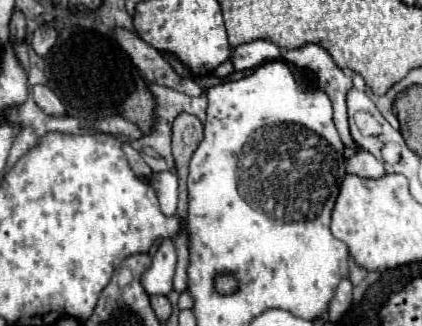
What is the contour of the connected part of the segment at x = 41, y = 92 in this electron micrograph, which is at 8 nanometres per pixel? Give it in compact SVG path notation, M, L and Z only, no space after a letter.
M34 85L32 87L32 97L36 101L36 105L46 113L46 115L52 115L52 117L68 117L66 115L66 109L62 107L62 101L54 95L54 91L46 85Z

